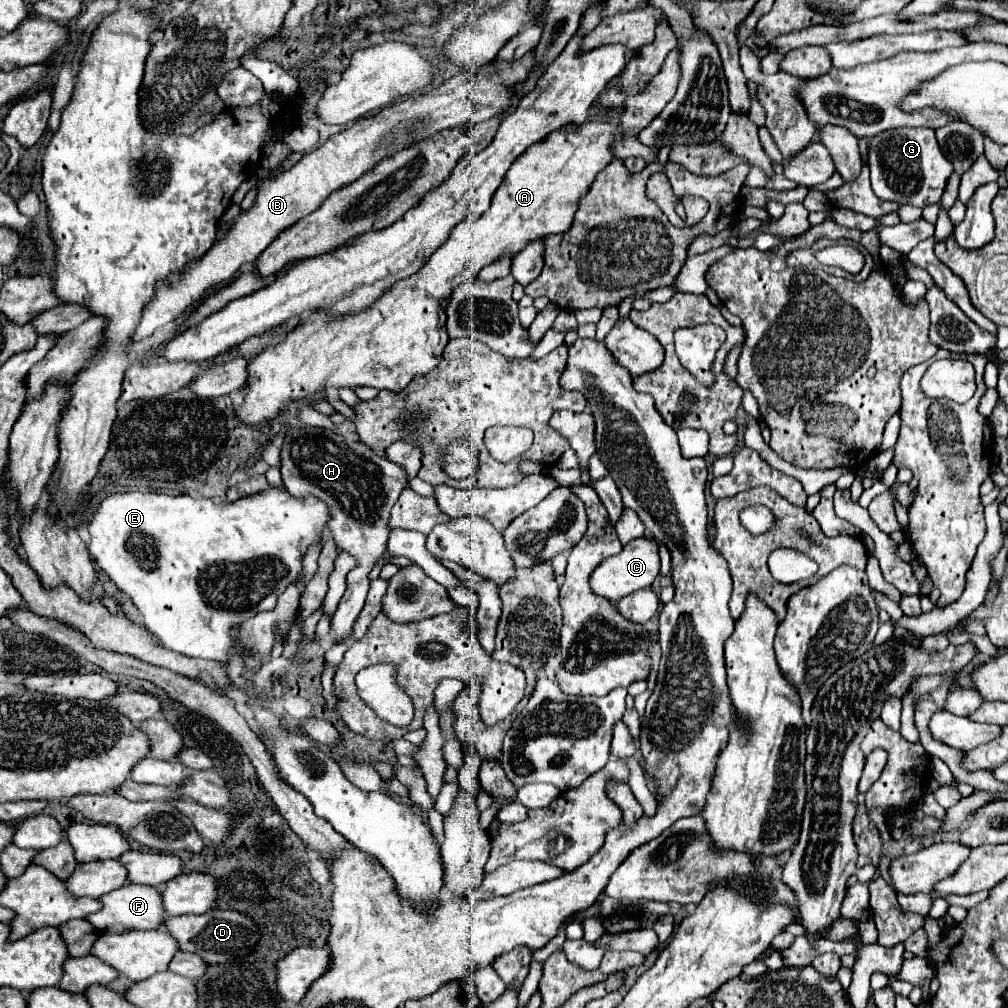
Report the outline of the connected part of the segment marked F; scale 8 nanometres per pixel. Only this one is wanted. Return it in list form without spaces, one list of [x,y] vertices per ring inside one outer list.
[[[125,885],[109,895],[105,895],[105,899],[101,899],[101,903],[105,903],[105,907],[93,915],[89,915],[87,921],[91,921],[99,931],[105,933],[123,933],[123,931],[131,931],[131,929],[157,929],[163,925],[165,921],[165,909],[163,909],[163,899],[161,899],[161,891],[157,887],[149,887],[149,885]]]

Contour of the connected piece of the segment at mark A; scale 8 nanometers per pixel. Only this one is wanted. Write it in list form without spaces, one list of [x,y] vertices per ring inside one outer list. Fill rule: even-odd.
[[[613,115],[613,123],[585,123],[581,131],[577,131],[577,127],[565,129],[555,131],[553,135],[549,135],[547,141],[529,147],[529,151],[525,151],[525,155],[521,155],[507,171],[501,187],[493,195],[491,207],[477,221],[465,221],[455,225],[451,229],[449,239],[429,257],[429,261],[415,275],[397,281],[389,289],[389,295],[385,295],[385,299],[379,299],[373,307],[369,307],[369,311],[363,311],[361,315],[351,315],[349,319],[325,319],[325,315],[305,315],[305,319],[301,319],[301,323],[283,341],[265,347],[247,367],[247,395],[243,403],[235,407],[235,415],[245,425],[265,427],[283,409],[287,409],[291,401],[311,397],[317,391],[323,393],[327,387],[377,387],[401,393],[415,375],[423,375],[425,371],[437,367],[449,339],[445,331],[445,305],[453,289],[469,279],[475,279],[485,265],[497,261],[499,257],[517,255],[517,251],[521,251],[525,243],[551,233],[569,231],[579,197],[585,195],[597,171],[605,169],[613,159],[611,145],[615,143],[613,135],[617,135],[617,115]]]

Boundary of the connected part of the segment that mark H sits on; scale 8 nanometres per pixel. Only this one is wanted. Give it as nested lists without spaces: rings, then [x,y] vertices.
[[[313,427],[291,431],[291,437],[287,437],[283,443],[281,463],[285,489],[293,497],[303,499],[313,495],[327,503],[331,509],[331,519],[327,525],[331,537],[339,549],[357,559],[357,565],[347,573],[347,589],[331,621],[335,641],[347,641],[351,637],[353,621],[365,605],[369,591],[367,575],[387,549],[391,507],[407,485],[407,471],[401,465],[377,455],[353,435],[341,435],[327,429],[317,429],[315,435]]]

